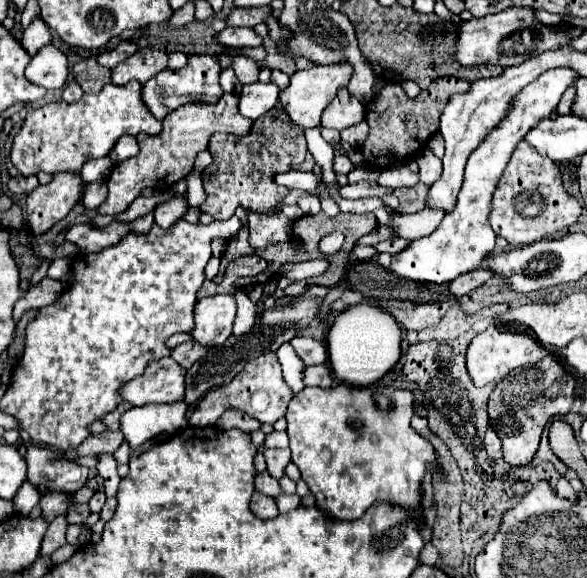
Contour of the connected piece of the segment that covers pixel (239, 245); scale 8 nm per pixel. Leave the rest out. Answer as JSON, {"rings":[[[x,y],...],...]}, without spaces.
{"rings":[[[241,228],[239,234],[237,234],[237,238],[235,238],[235,242],[233,240],[227,242],[227,250],[221,256],[221,274],[229,266],[231,260],[235,260],[237,256],[243,256],[243,254],[251,254],[251,252],[255,252],[255,250],[249,248],[249,244],[247,244],[247,230]]]}

